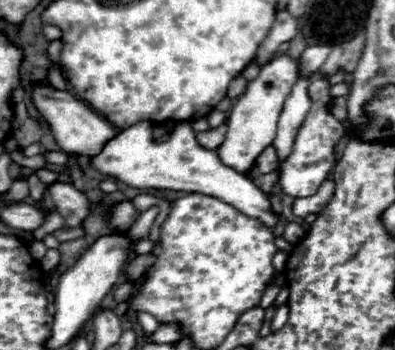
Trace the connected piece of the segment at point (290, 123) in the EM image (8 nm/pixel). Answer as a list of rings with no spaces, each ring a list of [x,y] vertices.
[[[298,79],[292,93],[288,95],[288,101],[284,103],[280,121],[278,121],[278,133],[274,139],[274,149],[278,155],[278,161],[284,163],[288,155],[292,153],[294,139],[298,135],[298,129],[310,109],[310,97],[308,97],[308,79]]]

